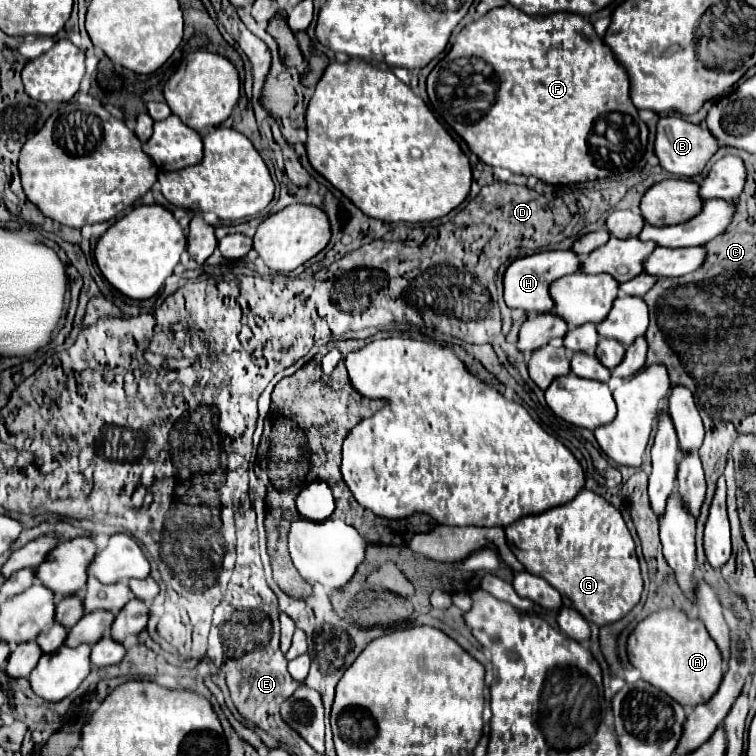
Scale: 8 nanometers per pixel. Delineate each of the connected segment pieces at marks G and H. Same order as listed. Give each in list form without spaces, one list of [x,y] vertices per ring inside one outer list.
[[[583,489],[573,501],[565,505],[559,505],[541,515],[521,517],[513,525],[505,527],[505,533],[511,551],[519,557],[525,569],[533,575],[547,579],[549,585],[553,585],[561,593],[563,603],[577,609],[589,623],[595,623],[599,627],[615,623],[623,619],[639,603],[643,591],[643,579],[635,555],[635,543],[623,521],[623,515],[601,495]]]
[[[541,251],[529,257],[521,257],[513,261],[505,271],[505,303],[511,309],[523,309],[523,311],[539,311],[547,313],[553,309],[553,299],[549,295],[549,285],[565,275],[571,275],[579,271],[581,259],[573,251]]]

